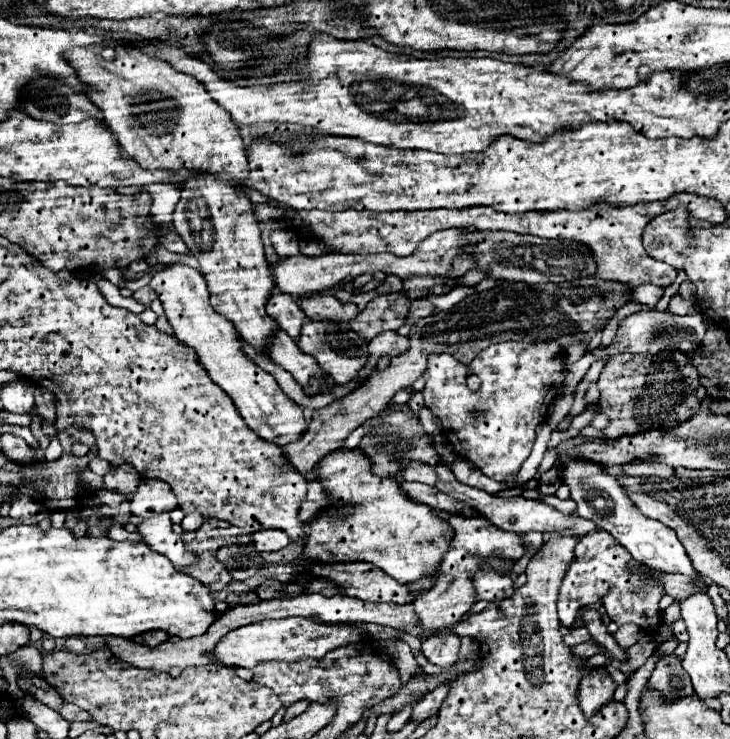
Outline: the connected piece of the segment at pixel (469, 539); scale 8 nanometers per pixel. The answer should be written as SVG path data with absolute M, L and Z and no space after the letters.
M438 513L454 527L454 537L450 539L450 549L466 549L468 553L480 555L482 559L500 557L506 561L516 561L526 555L526 545L520 533L502 531L490 525L486 517L458 517L458 513Z

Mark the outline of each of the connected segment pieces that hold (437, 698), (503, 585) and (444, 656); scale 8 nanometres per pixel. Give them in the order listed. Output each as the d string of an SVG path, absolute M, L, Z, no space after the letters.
M442 683L442 685L438 685L434 691L426 693L426 695L418 701L418 705L414 707L412 719L416 719L416 721L420 723L420 721L436 715L438 709L440 709L440 705L442 705L442 701L444 701L446 695L448 695L448 691L450 691L450 683Z
M478 569L472 577L472 585L476 589L476 599L488 603L500 603L514 593L514 579L498 569Z
M450 631L450 633L436 633L430 639L422 641L422 655L440 667L448 667L452 663L456 663L458 657L458 649L460 649L460 637Z

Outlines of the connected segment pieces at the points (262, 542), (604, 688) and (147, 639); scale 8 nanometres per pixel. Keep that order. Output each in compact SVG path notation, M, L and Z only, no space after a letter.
M260 529L254 533L256 551L278 551L290 543L288 535L280 529Z
M604 668L594 669L580 681L580 707L586 717L594 715L600 705L614 697L616 685Z
M162 631L140 633L138 637L134 637L134 641L138 641L138 643L146 643L146 645L150 645L150 647L160 645L160 643L162 643L162 641L166 641L166 639L168 639L168 635L166 635L166 633L162 633Z

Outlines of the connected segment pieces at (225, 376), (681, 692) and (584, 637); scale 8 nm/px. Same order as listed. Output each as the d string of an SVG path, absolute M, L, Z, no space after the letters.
M170 265L168 271L156 273L152 277L150 287L158 293L158 299L164 305L164 313L174 329L176 339L184 345L190 345L198 353L202 367L208 371L210 379L232 397L246 425L252 431L256 431L262 439L278 445L298 441L300 435L306 431L302 407L282 393L282 389L270 373L262 371L250 357L244 355L242 341L234 325L212 309L208 301L210 293L206 289L202 273L198 269Z
M676 655L660 657L660 661L656 663L656 667L652 671L648 685L652 689L658 689L666 699L678 699L678 697L694 695L690 677L686 675L686 671L682 671L680 663L682 661Z
M576 627L571 633L563 636L563 641L569 647L587 642L590 640L590 633L584 627Z

